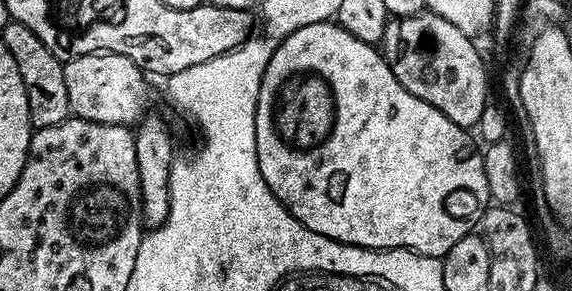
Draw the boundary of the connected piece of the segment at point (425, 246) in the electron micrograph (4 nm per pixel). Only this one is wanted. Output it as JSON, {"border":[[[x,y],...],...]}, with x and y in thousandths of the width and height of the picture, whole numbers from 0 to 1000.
{"border":[[[586,72],[558,76],[556,82],[535,82],[521,96],[500,137],[490,144],[490,158],[472,192],[465,220],[465,247],[458,261],[458,289],[451,316],[451,371],[448,375],[448,519],[451,522],[451,577],[458,619],[479,660],[479,674],[514,746],[535,784],[556,797],[572,818],[582,818],[586,832],[600,832],[605,845],[631,845],[642,859],[720,859],[726,873],[774,890],[778,873],[822,801],[816,777],[804,749],[795,749],[776,704],[788,667],[802,653],[813,653],[827,667],[836,691],[855,691],[853,636],[850,632],[850,577],[846,574],[846,533],[837,512],[825,505],[818,478],[820,450],[813,436],[794,426],[766,371],[745,357],[745,344],[731,344],[689,261],[689,247],[678,230],[670,182],[652,148],[626,137],[626,124],[612,124]]]}

